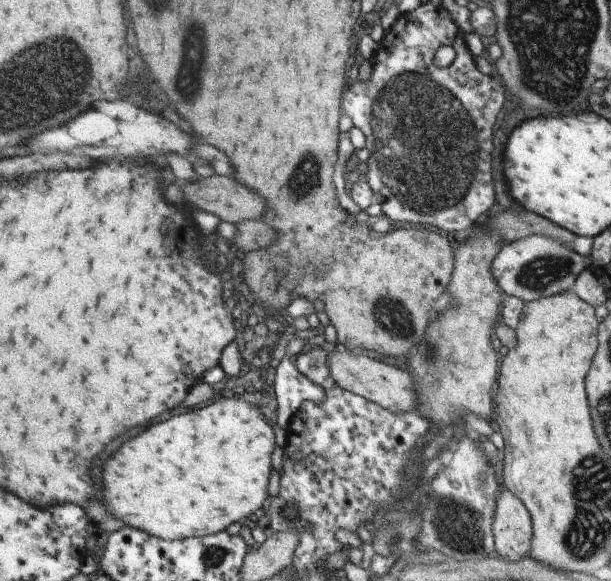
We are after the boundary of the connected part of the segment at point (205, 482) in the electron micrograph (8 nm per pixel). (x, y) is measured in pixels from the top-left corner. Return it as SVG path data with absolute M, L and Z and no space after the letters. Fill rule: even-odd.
M237 396L173 416L147 428L143 434L127 440L103 468L103 486L108 512L125 525L147 531L165 540L206 537L227 530L231 524L251 516L269 503L269 478L273 470L271 454L275 432L265 422L267 411L237 400Z

